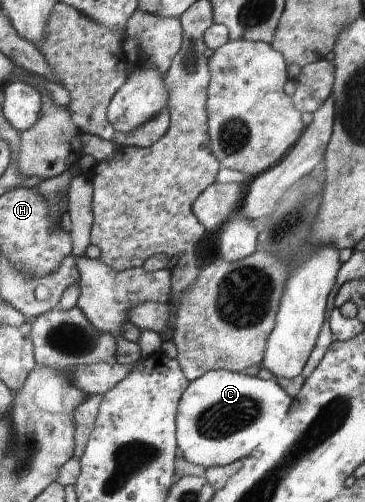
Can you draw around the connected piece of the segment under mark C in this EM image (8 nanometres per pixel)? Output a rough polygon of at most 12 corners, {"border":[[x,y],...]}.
{"border":[[210,370],[177,406],[182,458],[232,465],[290,418],[275,379]]}

